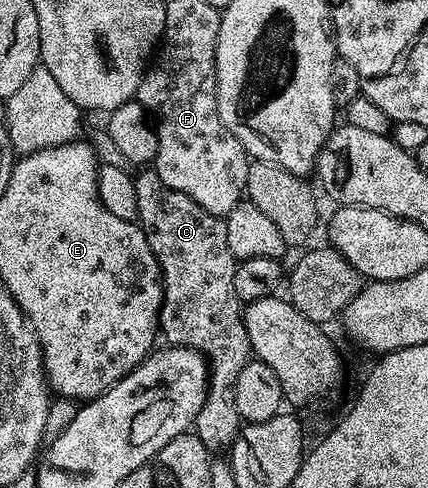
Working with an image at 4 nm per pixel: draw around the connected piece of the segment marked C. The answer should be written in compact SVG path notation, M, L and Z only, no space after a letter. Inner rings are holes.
M156 171L138 172L141 173L135 176L135 198L139 201L137 220L161 268L160 327L177 328L176 343L201 353L209 366L209 389L195 421L195 435L211 450L228 449L243 424L235 406L235 382L243 366L249 364L253 347L247 338L241 299L235 294L238 261L227 246L227 226L222 217L203 210L203 206L187 198L187 194L171 190L171 186L157 177Z

